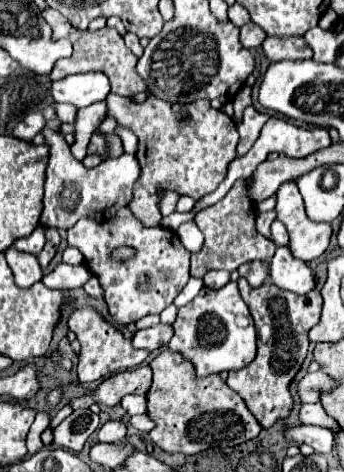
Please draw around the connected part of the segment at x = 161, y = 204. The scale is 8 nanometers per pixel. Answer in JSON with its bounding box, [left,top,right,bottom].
[158,188,178,216]

